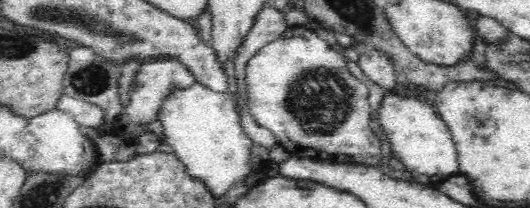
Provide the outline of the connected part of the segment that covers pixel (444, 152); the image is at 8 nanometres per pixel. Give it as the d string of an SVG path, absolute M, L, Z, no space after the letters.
M387 94L378 106L376 122L396 160L400 160L402 166L412 172L418 183L434 187L450 176L459 174L458 155L452 135L430 100L420 101Z

